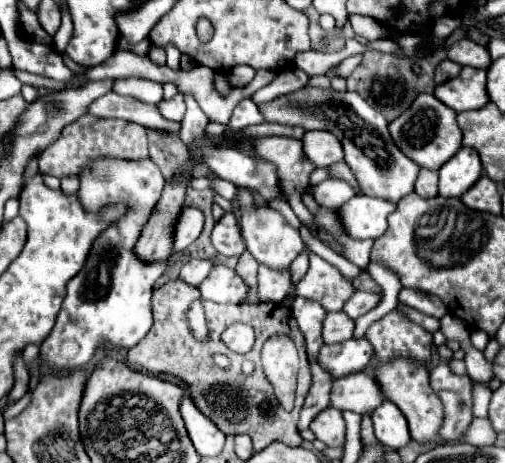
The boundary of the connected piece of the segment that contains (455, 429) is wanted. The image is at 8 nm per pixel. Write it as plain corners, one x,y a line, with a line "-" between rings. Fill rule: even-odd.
439,364
429,372
431,388
435,394
441,394
441,402
445,408
445,424
441,428
441,436
445,440
459,440
465,436
471,420
473,420
473,380
465,376
457,376
451,372
449,364

